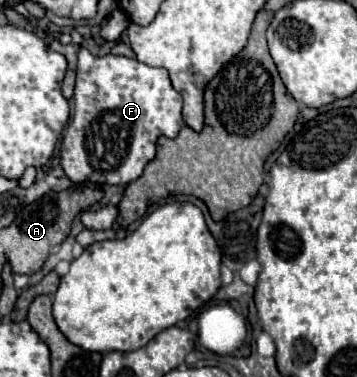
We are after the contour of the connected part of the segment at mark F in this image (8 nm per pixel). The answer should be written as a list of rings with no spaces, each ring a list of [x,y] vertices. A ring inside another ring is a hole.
[[[79,46],[79,64],[77,64],[77,84],[75,84],[75,108],[73,118],[63,132],[61,142],[61,166],[65,176],[75,186],[107,186],[107,184],[129,184],[137,180],[147,162],[155,158],[155,142],[159,136],[175,138],[185,126],[181,116],[181,96],[173,90],[167,70],[153,68],[139,60],[125,56],[93,56],[87,48]]]

